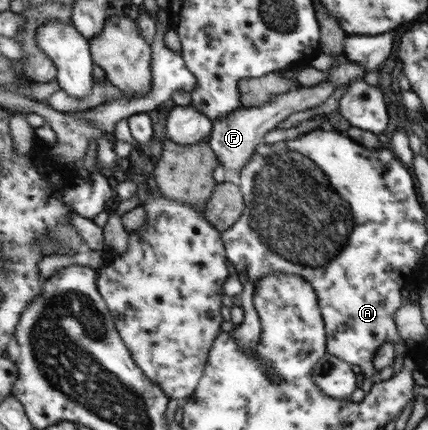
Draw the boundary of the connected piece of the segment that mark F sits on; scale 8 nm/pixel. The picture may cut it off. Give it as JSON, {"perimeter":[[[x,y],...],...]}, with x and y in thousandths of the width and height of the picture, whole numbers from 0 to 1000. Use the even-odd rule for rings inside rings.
{"perimeter":[[[792,137],[783,144],[773,160],[764,186],[741,193],[736,200],[715,202],[699,200],[696,207],[678,212],[678,216],[659,216],[636,235],[617,240],[612,247],[572,251],[563,244],[551,258],[519,270],[505,284],[493,286],[493,307],[486,314],[486,337],[502,353],[505,365],[516,374],[519,388],[542,393],[542,398],[561,398],[596,351],[596,342],[612,333],[617,309],[626,309],[633,300],[643,300],[654,281],[668,277],[673,267],[692,263],[694,258],[715,258],[727,249],[738,249],[748,240],[757,240],[764,226],[799,198],[846,184],[853,172],[850,160],[832,147],[811,147],[808,140]]]}

